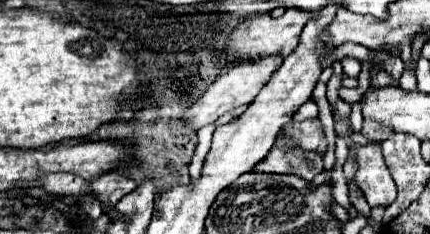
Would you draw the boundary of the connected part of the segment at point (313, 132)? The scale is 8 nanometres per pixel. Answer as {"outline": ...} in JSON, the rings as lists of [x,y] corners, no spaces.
{"outline":[[[307,119],[303,123],[289,123],[289,127],[285,127],[283,131],[299,147],[305,147],[309,151],[321,151],[321,153],[325,153],[327,149],[327,139],[323,135],[323,125],[319,119]]]}

